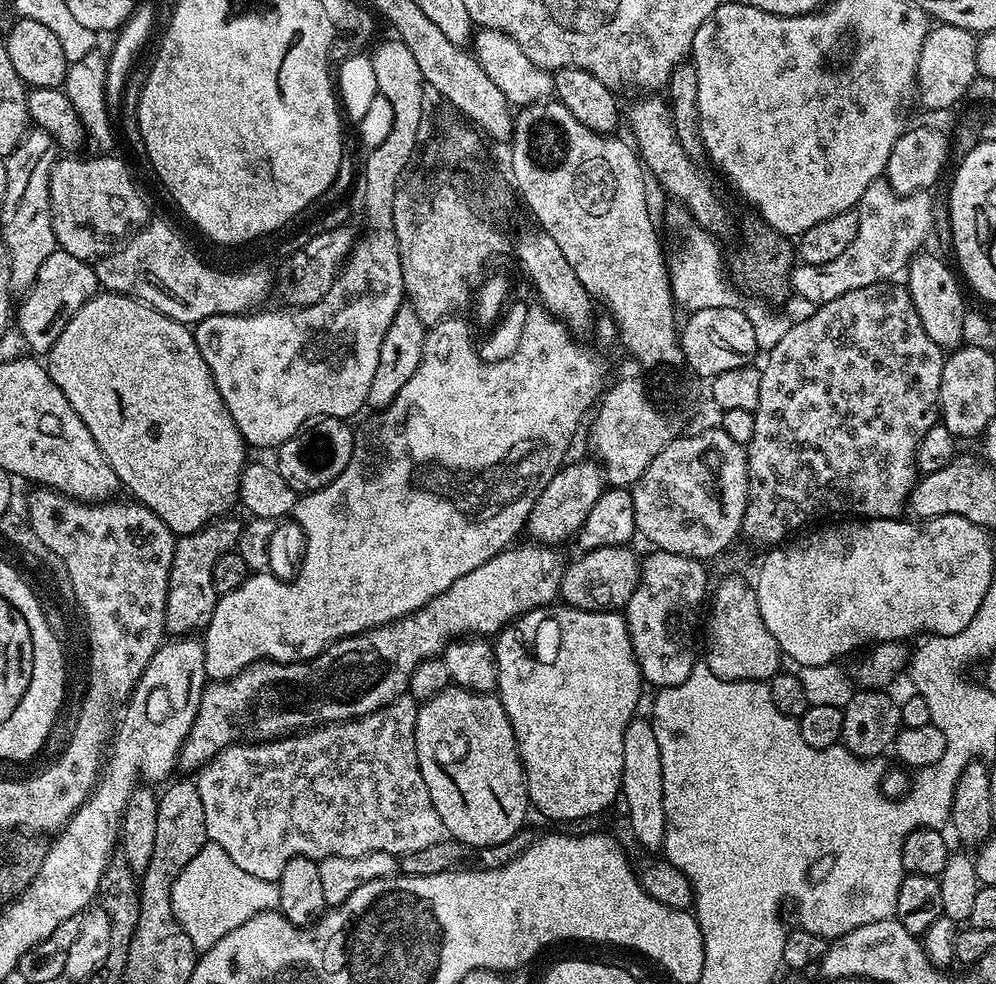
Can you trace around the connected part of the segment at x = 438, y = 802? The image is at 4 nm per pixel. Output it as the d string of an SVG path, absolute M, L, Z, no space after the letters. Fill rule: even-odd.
M449 686L442 689L441 692L436 692L416 709L416 749L422 778L426 778L426 790L430 790L430 802L434 802L434 810L438 810L438 818L442 818L442 826L451 839L468 844L471 848L498 846L498 842L506 842L525 827L524 819L527 818L528 812L530 813L528 784L524 781L524 767L520 761L520 751L516 745L514 730L510 726L510 718L502 706L499 695L490 692L471 692L455 686Z

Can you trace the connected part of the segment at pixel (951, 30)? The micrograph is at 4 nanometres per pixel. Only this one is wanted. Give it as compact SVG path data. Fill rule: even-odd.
M937 23L922 42L916 71L918 100L924 108L952 108L959 100L963 101L967 88L978 75L976 71L977 37L965 28L953 24ZM937 27L937 28L936 28Z

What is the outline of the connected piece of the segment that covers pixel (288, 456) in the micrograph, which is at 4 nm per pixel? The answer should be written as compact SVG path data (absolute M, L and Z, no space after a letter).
M326 416L317 419L311 426L305 427L299 434L292 436L285 444L280 445L275 453L274 466L286 478L286 482L297 494L316 492L325 488L346 466L352 457L354 428L347 419Z

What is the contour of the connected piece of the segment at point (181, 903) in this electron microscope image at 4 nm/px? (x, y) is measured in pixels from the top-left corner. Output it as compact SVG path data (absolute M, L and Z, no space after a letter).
M211 842L202 846L190 862L178 874L172 887L174 918L186 930L190 942L198 950L207 950L220 938L226 938L230 930L238 930L254 914L276 910L280 907L280 885L274 880L254 878L239 866L230 862L230 854L222 846Z

